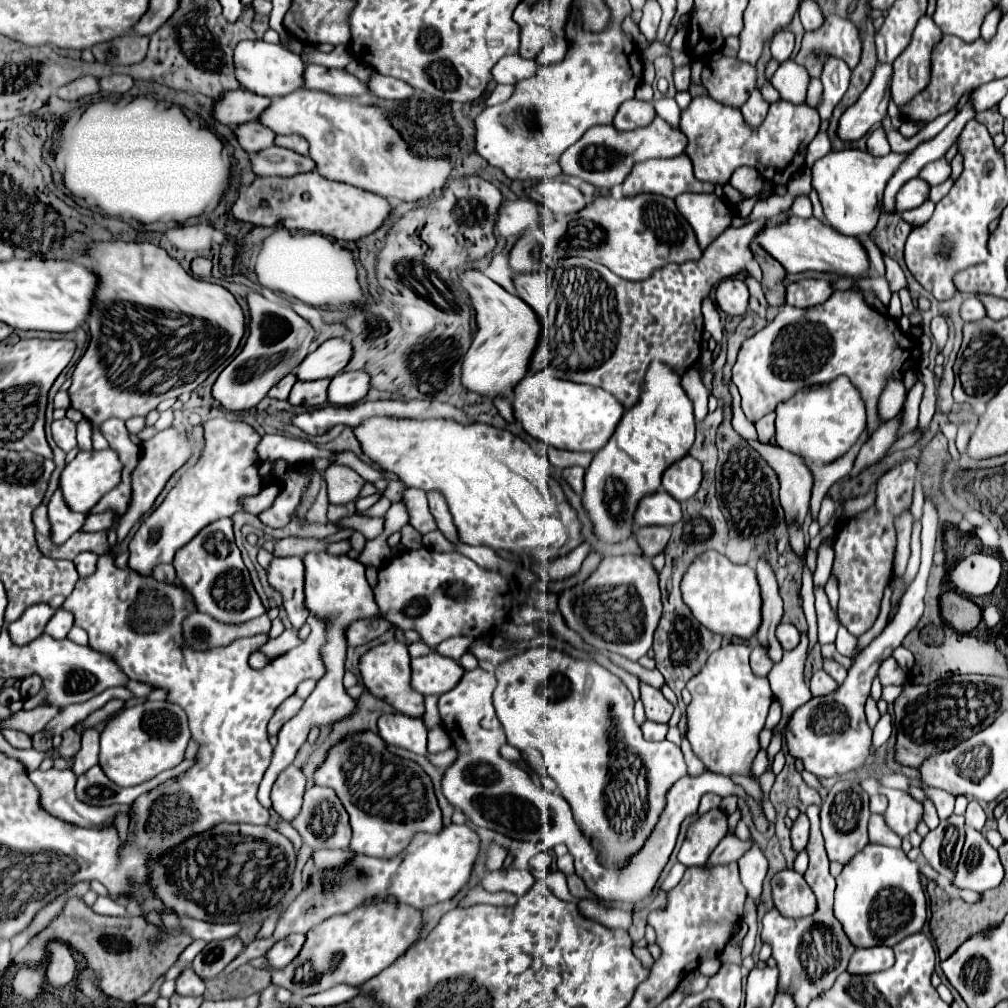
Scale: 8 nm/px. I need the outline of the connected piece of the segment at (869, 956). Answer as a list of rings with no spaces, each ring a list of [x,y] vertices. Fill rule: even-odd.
[[[875,945],[869,949],[857,949],[849,961],[847,971],[855,975],[867,975],[867,973],[885,971],[893,963],[895,963],[893,949],[887,945]]]

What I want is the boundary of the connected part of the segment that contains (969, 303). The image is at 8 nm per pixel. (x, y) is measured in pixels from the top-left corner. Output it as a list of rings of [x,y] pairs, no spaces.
[[[967,297],[963,301],[963,305],[961,305],[961,317],[965,321],[981,321],[981,319],[987,317],[987,311],[985,311],[985,307],[983,307],[983,303],[979,299]]]

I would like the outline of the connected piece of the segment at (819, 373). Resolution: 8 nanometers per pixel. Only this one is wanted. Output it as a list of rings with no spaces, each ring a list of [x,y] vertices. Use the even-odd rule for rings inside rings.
[[[833,291],[833,295],[809,309],[783,305],[765,329],[749,337],[733,365],[733,383],[741,393],[743,413],[751,423],[771,413],[779,401],[793,397],[797,389],[821,385],[847,375],[861,391],[867,405],[869,437],[881,425],[877,403],[889,379],[903,381],[907,371],[917,371],[917,339],[903,333],[899,323],[869,307],[859,291]]]

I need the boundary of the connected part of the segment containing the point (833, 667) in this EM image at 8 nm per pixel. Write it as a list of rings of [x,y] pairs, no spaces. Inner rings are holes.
[[[825,657],[825,659],[823,659],[823,669],[825,669],[833,679],[837,679],[837,683],[843,683],[845,677],[847,677],[847,669],[845,669],[841,663],[837,663],[835,659]]]

